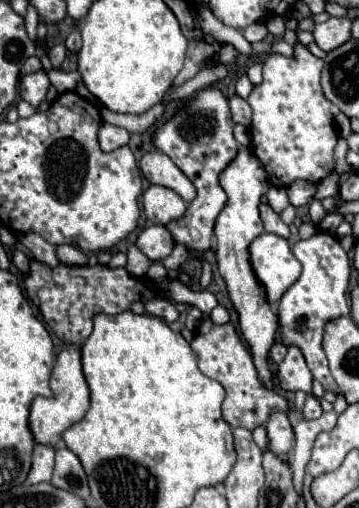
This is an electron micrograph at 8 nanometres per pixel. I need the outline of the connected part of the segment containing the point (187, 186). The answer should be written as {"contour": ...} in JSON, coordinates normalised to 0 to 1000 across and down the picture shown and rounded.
{"contour":[[[415,299],[387,319],[398,346],[421,362],[443,362],[493,378],[515,398],[532,398],[549,386],[538,358],[482,323],[482,315],[454,299]]]}

